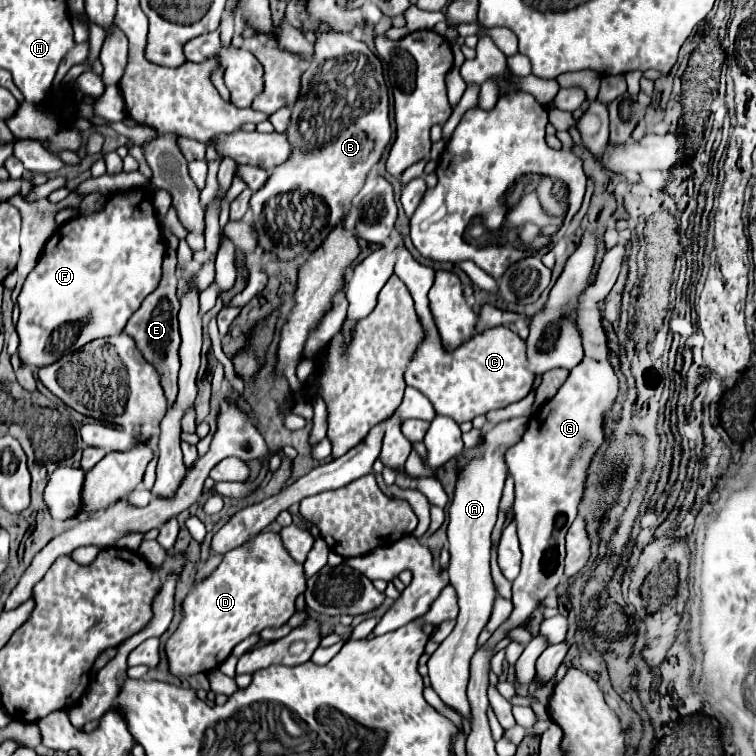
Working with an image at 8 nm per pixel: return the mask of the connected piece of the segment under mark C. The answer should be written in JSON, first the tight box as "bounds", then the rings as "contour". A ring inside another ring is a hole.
{"bounds":[394,245,534,423],"contour":[[[403,245],[394,266],[394,273],[406,283],[412,299],[416,303],[416,313],[426,329],[426,339],[420,343],[414,359],[406,369],[406,385],[416,387],[428,395],[438,415],[448,415],[456,423],[472,421],[478,415],[486,415],[492,409],[502,409],[506,405],[524,399],[534,383],[534,373],[528,369],[526,341],[512,333],[508,327],[494,327],[490,331],[478,333],[472,341],[452,349],[452,353],[440,347],[440,335],[428,307],[428,291],[434,281],[434,269],[420,265]]]}

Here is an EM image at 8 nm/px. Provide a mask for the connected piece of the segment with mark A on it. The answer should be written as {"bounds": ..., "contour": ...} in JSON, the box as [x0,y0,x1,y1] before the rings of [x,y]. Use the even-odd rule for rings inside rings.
{"bounds":[428,455,506,719],"contour":[[[486,455],[470,461],[458,483],[456,493],[450,503],[450,523],[448,523],[448,551],[450,551],[450,585],[458,593],[458,623],[450,637],[446,637],[440,647],[432,653],[428,661],[430,669],[430,687],[438,693],[438,697],[460,711],[468,719],[468,697],[466,687],[470,679],[470,659],[478,649],[478,635],[486,627],[492,605],[496,599],[496,587],[490,575],[490,533],[496,525],[498,503],[502,497],[506,481],[506,463],[504,455]]]}

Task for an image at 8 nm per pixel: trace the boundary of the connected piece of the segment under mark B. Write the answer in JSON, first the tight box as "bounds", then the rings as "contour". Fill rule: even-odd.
{"bounds":[250,31,392,259],"contour":[[[320,31],[314,35],[312,63],[302,75],[300,97],[294,103],[284,135],[292,145],[292,157],[272,169],[264,187],[252,195],[250,211],[258,247],[264,253],[274,253],[276,259],[296,259],[304,249],[318,249],[328,233],[348,215],[352,199],[362,189],[370,167],[380,161],[392,137],[382,63],[366,43],[336,31]]]}

